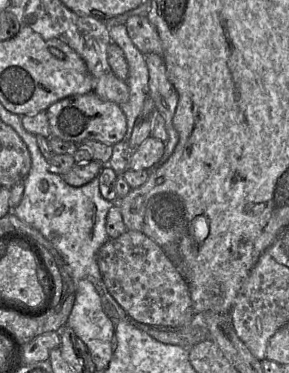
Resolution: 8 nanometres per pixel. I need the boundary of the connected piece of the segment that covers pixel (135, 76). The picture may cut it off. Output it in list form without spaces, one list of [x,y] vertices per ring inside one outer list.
[[[113,25],[109,28],[109,31],[112,41],[124,51],[129,66],[129,76],[126,80],[129,87],[129,99],[121,104],[127,118],[127,133],[124,140],[128,140],[131,138],[135,123],[144,108],[146,100],[151,97],[149,71],[145,55],[129,37],[126,25]]]

